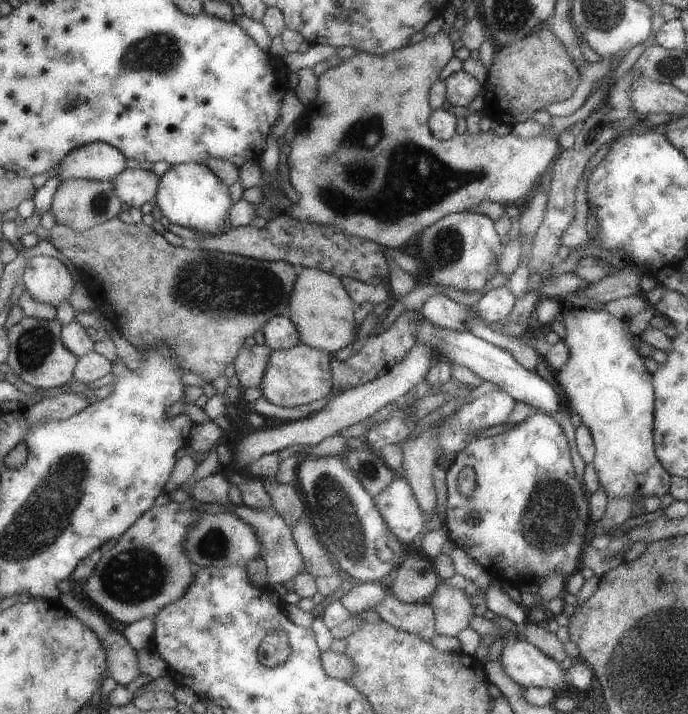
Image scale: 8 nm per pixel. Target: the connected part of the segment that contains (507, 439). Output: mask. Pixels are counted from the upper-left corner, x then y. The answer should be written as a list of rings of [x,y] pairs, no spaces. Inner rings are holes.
[[[538,411],[528,416],[524,421],[516,424],[516,427],[507,432],[490,436],[490,438],[476,438],[472,440],[472,442],[466,446],[466,449],[462,450],[462,452],[457,455],[450,468],[448,468],[446,472],[446,488],[448,492],[446,496],[446,523],[444,527],[446,537],[454,544],[454,547],[462,549],[468,557],[472,558],[472,560],[480,564],[486,572],[490,573],[492,579],[498,580],[502,584],[506,582],[516,583],[518,585],[524,584],[525,582],[539,584],[538,582],[545,575],[553,575],[557,572],[562,574],[566,580],[570,574],[574,574],[574,572],[580,569],[580,558],[585,550],[584,542],[586,542],[586,530],[588,530],[588,526],[592,522],[589,511],[589,498],[583,486],[576,479],[568,440],[563,429],[560,427],[558,417]],[[465,467],[474,468],[474,472],[476,472],[476,488],[474,488],[474,492],[472,492],[470,496],[462,496],[462,494],[458,492],[458,476],[460,470]]]

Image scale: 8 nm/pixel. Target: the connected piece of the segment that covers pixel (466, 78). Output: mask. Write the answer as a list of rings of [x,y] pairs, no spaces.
[[[463,69],[445,79],[446,101],[452,106],[468,107],[477,96],[483,93],[483,86]]]

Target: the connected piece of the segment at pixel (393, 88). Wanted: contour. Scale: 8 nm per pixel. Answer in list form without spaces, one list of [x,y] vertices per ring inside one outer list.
[[[445,27],[437,34],[426,36],[418,44],[410,43],[404,48],[388,52],[386,56],[357,53],[355,56],[343,60],[336,68],[326,69],[326,72],[320,77],[318,98],[309,107],[312,110],[312,124],[309,123],[304,132],[300,130],[300,136],[293,141],[292,150],[288,154],[290,183],[298,195],[289,211],[292,218],[302,222],[314,222],[320,226],[340,228],[340,232],[344,230],[344,232],[348,232],[348,236],[360,236],[360,238],[375,241],[390,249],[400,249],[414,234],[420,233],[447,215],[466,211],[468,208],[476,207],[485,201],[507,205],[517,204],[527,198],[535,187],[539,186],[544,172],[554,163],[562,151],[557,140],[548,140],[542,136],[532,138],[532,140],[524,140],[524,138],[514,136],[512,132],[506,136],[497,136],[492,129],[488,132],[481,131],[480,134],[470,134],[465,131],[463,134],[454,134],[448,140],[437,140],[432,136],[427,121],[431,111],[429,93],[432,86],[439,81],[442,68],[454,57],[453,43],[455,38],[454,30],[451,27]]]

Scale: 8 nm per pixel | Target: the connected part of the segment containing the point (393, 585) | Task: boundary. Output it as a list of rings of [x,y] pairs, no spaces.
[[[410,556],[394,571],[386,585],[398,600],[418,604],[428,601],[440,582],[433,563],[428,558]]]

